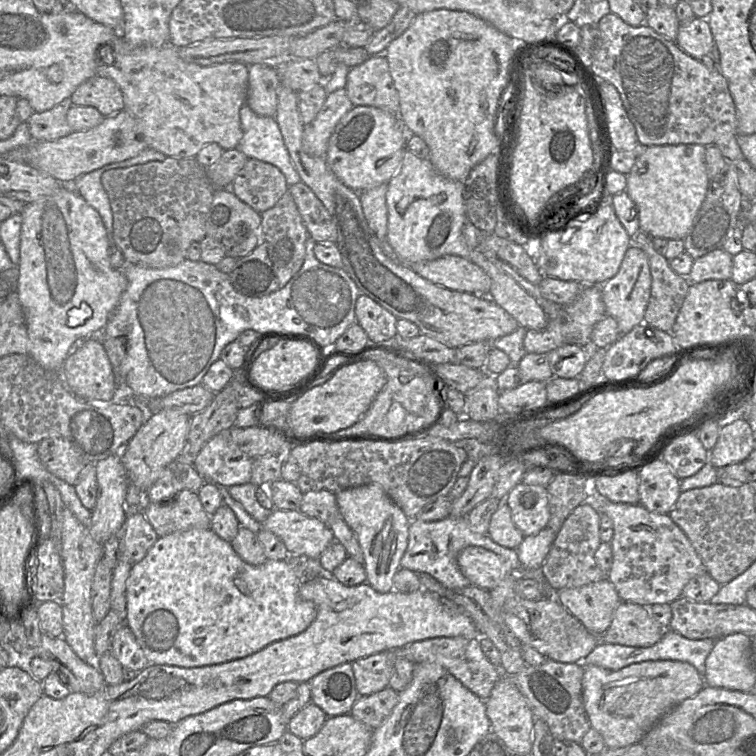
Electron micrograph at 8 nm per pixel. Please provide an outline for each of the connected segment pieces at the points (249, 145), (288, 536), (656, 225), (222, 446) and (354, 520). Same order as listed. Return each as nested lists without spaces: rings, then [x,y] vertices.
[[[247,103],[239,114],[243,137],[236,149],[248,158],[276,166],[285,175],[288,186],[300,182],[275,118],[257,115]]]
[[[274,509],[262,522],[262,528],[278,536],[289,555],[305,555],[318,559],[335,541],[329,525],[299,510]]]
[[[678,144],[643,147],[633,168],[626,175],[626,192],[639,212],[640,231],[652,238],[684,240],[708,190],[706,146]]]
[[[223,430],[202,447],[193,465],[205,482],[230,487],[251,482],[252,461],[233,442],[229,430]]]
[[[366,484],[348,488],[335,493],[335,496],[341,517],[355,533],[362,549],[367,583],[380,593],[392,591],[394,575],[400,569],[400,561],[407,549],[411,520],[407,518],[403,510],[394,503],[379,484]]]

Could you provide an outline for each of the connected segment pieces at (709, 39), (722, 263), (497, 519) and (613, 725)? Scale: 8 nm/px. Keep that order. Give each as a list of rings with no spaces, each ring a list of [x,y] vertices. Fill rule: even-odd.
[[[695,17],[688,24],[681,24],[676,43],[693,58],[708,56],[713,47],[713,35],[707,19]]]
[[[723,248],[694,260],[690,274],[687,276],[690,283],[699,283],[706,280],[728,280],[732,278],[733,256]]]
[[[505,499],[501,500],[492,515],[487,534],[495,543],[506,548],[517,549],[522,543],[524,536],[514,525],[511,510]]]
[[[655,660],[655,661],[643,661],[635,664],[631,664],[620,670],[608,670],[595,665],[583,666],[583,677],[582,677],[582,697],[584,708],[588,716],[590,725],[592,728],[597,730],[603,737],[606,748],[616,749],[629,746],[635,743],[639,743],[645,734],[673,707],[680,704],[685,699],[696,696],[704,687],[705,680],[700,676],[697,669],[687,662],[673,661],[673,660]]]

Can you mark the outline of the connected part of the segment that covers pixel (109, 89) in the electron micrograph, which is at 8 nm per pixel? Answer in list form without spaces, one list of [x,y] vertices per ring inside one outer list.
[[[99,75],[79,85],[69,102],[77,106],[95,107],[105,118],[125,108],[123,94],[117,83]]]

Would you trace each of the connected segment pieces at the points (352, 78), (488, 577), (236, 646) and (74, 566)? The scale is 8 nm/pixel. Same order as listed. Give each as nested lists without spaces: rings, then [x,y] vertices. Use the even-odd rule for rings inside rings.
[[[371,55],[362,64],[350,68],[345,90],[354,106],[372,106],[399,116],[399,94],[386,57]]]
[[[478,546],[462,549],[457,556],[457,563],[470,584],[488,591],[512,573],[510,565],[500,556]]]
[[[190,528],[159,537],[146,556],[133,564],[126,581],[126,625],[133,632],[149,664],[168,665],[182,668],[217,665],[250,656],[266,646],[305,631],[317,616],[314,602],[299,596],[301,580],[297,577],[287,560],[267,559],[263,564],[254,566],[246,563],[235,552],[230,542],[220,538],[211,528]]]
[[[64,507],[61,537],[61,560],[64,569],[64,593],[60,602],[63,609],[62,637],[82,661],[96,669],[99,669],[100,657],[94,647],[96,622],[92,613],[91,588],[96,565],[101,558],[103,544],[97,542],[89,528]]]

